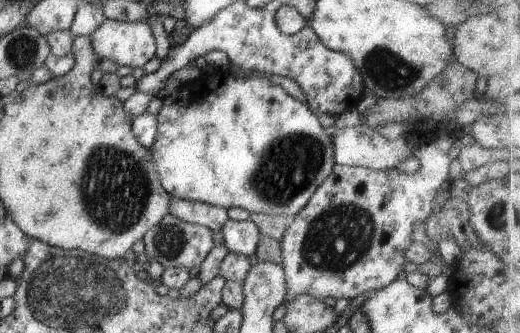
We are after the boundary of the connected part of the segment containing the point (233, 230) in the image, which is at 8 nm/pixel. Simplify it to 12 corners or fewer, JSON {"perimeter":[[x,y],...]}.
{"perimeter":[[229,219],[222,227],[229,253],[256,254],[262,235],[252,221]]}

